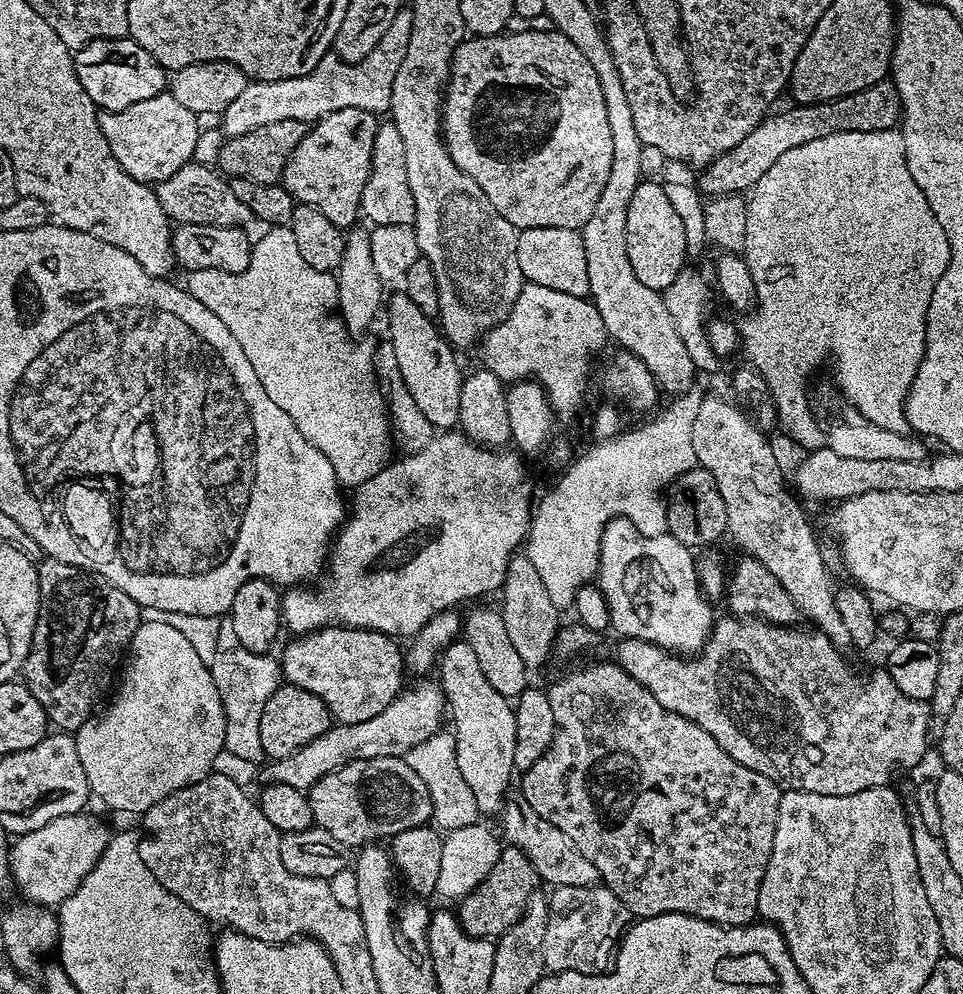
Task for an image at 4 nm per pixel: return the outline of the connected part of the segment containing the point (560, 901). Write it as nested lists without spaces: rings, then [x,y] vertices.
[[[606,886],[553,887],[548,901],[548,921],[543,939],[544,967],[549,973],[577,972],[578,974],[601,975],[613,963],[616,949],[620,947],[625,932],[630,927],[628,907]]]

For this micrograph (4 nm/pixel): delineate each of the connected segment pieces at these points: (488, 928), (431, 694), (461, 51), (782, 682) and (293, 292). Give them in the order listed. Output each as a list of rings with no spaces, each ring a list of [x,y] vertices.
[[[501,847],[498,862],[494,862],[490,874],[486,874],[484,881],[459,901],[458,919],[460,925],[471,936],[501,937],[504,932],[518,923],[531,896],[538,892],[541,884],[540,876],[536,873],[530,858],[522,848]]]
[[[439,683],[424,684],[421,688],[414,688],[410,692],[394,701],[378,718],[370,718],[370,722],[358,722],[357,724],[341,724],[329,728],[326,734],[314,738],[302,750],[294,755],[281,760],[273,760],[267,766],[268,780],[273,784],[284,783],[286,786],[296,787],[301,790],[311,788],[318,778],[338,770],[355,760],[366,758],[386,758],[387,756],[399,756],[404,758],[412,747],[431,738],[441,731],[446,720],[446,699]]]
[[[549,30],[549,32],[512,31],[505,31],[498,36],[473,35],[471,38],[465,39],[464,43],[456,49],[456,56],[452,59],[452,75],[446,89],[446,99],[442,104],[444,144],[448,148],[450,158],[454,158],[454,164],[458,166],[458,170],[462,170],[462,174],[470,174],[470,178],[474,178],[474,182],[478,182],[478,186],[482,186],[482,194],[486,194],[486,198],[490,198],[490,206],[494,206],[494,210],[498,210],[498,214],[502,214],[502,218],[506,218],[506,222],[510,222],[518,230],[583,229],[584,223],[594,214],[594,208],[598,206],[598,198],[602,198],[602,190],[606,187],[606,178],[610,178],[610,162],[614,162],[614,142],[610,138],[610,118],[606,118],[606,98],[602,98],[602,82],[598,82],[598,74],[594,74],[594,66],[590,64],[586,54],[582,54],[582,50],[578,50],[578,46],[574,46],[574,42],[570,42],[570,38],[566,38],[562,33],[555,30]]]
[[[755,618],[727,619],[717,619],[713,623],[712,633],[708,636],[708,641],[704,644],[702,651],[691,658],[673,654],[650,642],[621,639],[620,645],[616,648],[615,663],[624,668],[630,678],[637,680],[646,690],[650,690],[650,694],[654,694],[656,701],[666,706],[666,710],[702,726],[702,730],[706,730],[706,734],[710,734],[710,738],[714,738],[714,742],[718,742],[718,746],[722,746],[722,750],[726,750],[726,754],[730,754],[734,762],[770,778],[770,782],[774,782],[784,792],[813,792],[823,796],[845,796],[846,794],[858,794],[867,788],[882,788],[889,783],[888,779],[891,778],[896,764],[900,768],[912,768],[927,754],[928,732],[930,733],[929,709],[919,700],[906,698],[906,694],[902,694],[902,690],[894,686],[887,671],[880,670],[874,673],[865,682],[864,688],[860,688],[859,682],[848,673],[848,668],[844,665],[843,658],[840,657],[841,651],[837,645],[830,643],[821,632],[799,632],[796,626],[770,624]]]
[[[272,226],[267,231],[260,241],[255,241],[250,266],[246,271],[188,272],[188,293],[198,298],[206,310],[212,310],[218,314],[218,318],[222,318],[226,330],[238,338],[238,346],[242,346],[250,366],[254,366],[254,374],[258,376],[258,382],[262,382],[262,390],[270,394],[270,402],[286,410],[304,439],[326,454],[330,466],[334,466],[337,479],[346,486],[365,484],[389,463],[393,455],[392,446],[394,448],[391,439],[384,440],[384,431],[388,432],[390,428],[385,397],[368,377],[372,372],[372,360],[364,356],[362,349],[356,348],[357,341],[338,315],[337,277],[330,272],[314,270],[306,264],[297,250],[291,227]]]

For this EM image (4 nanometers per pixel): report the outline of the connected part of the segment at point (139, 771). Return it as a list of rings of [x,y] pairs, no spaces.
[[[162,618],[145,619],[137,626],[123,672],[124,681],[120,689],[119,684],[115,689],[112,705],[104,713],[93,715],[74,735],[91,795],[116,812],[143,814],[170,794],[210,775],[217,767],[216,759],[225,751],[227,718],[210,668],[203,664],[189,639]]]

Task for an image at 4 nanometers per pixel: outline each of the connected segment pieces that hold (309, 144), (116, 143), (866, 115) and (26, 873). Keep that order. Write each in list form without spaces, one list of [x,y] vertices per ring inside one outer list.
[[[353,108],[334,110],[315,121],[288,161],[282,187],[291,194],[293,200],[322,210],[322,214],[326,214],[334,226],[341,230],[351,229],[359,221],[356,219],[362,216],[366,182],[372,173],[377,127],[377,113]]]
[[[170,94],[134,102],[134,106],[121,112],[101,111],[99,117],[100,129],[118,166],[140,184],[158,185],[170,178],[170,174],[178,174],[178,170],[193,163],[195,156],[192,155],[200,144],[201,121]]]
[[[881,82],[874,86],[866,86],[866,90],[854,90],[854,94],[846,94],[842,98],[827,100],[821,104],[802,104],[791,106],[785,112],[769,114],[764,121],[734,150],[726,150],[714,162],[710,162],[699,173],[698,188],[705,197],[737,195],[747,193],[786,154],[786,150],[794,150],[794,146],[802,146],[806,142],[814,142],[814,138],[826,138],[830,134],[846,134],[847,132],[873,132],[874,130],[890,130],[896,128],[902,119],[900,111],[900,95],[891,82]]]
[[[88,815],[54,818],[54,822],[46,822],[46,826],[30,830],[15,841],[10,850],[10,876],[20,883],[25,901],[37,906],[59,906],[94,870],[108,849],[110,831],[102,821]]]

